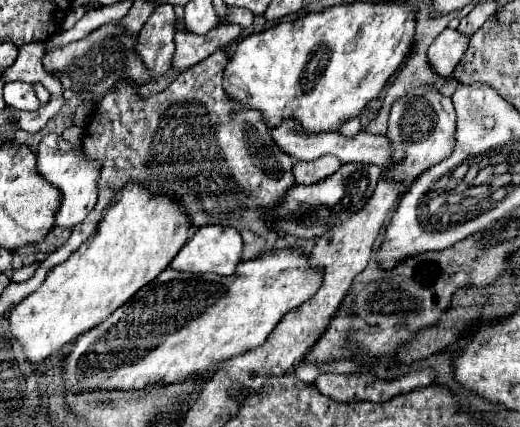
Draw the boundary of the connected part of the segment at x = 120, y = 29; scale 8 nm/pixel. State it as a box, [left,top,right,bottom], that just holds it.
[43,21,153,103]

